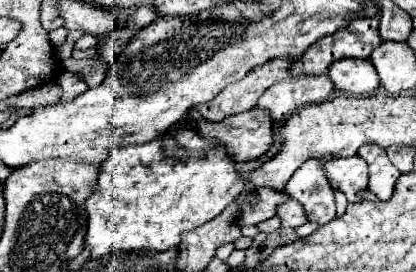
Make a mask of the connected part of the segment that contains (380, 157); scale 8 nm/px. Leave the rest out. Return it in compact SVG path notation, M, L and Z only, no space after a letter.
M362 145L358 155L364 157L370 165L370 183L368 189L382 201L390 199L394 193L394 185L400 177L400 171L390 163L386 149L378 145Z

